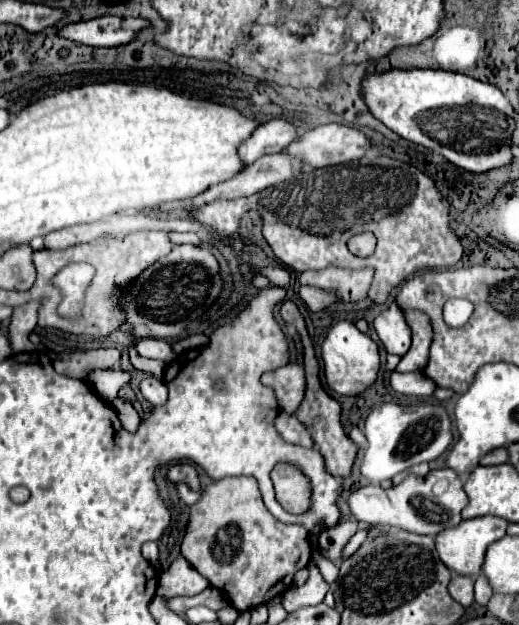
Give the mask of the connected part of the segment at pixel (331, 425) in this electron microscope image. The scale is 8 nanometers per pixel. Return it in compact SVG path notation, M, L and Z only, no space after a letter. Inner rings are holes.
M305 357L305 373L307 373L307 391L305 391L305 399L301 401L299 409L297 409L297 419L311 429L311 437L319 449L319 453L325 457L325 467L329 469L331 475L345 479L351 475L351 467L355 463L357 457L357 445L345 435L343 427L341 427L341 407L335 399L331 399L325 389L321 387L319 381L319 363L315 357Z

